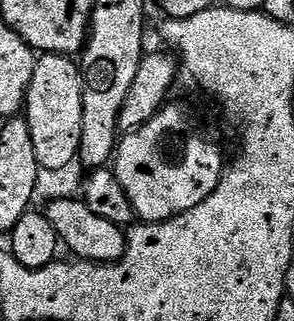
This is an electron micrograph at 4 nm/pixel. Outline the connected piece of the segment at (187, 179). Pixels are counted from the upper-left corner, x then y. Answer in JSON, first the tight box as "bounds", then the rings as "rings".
{"bounds":[112,102,222,223],"rings":[[[173,102],[158,110],[148,124],[123,133],[112,159],[113,172],[143,223],[166,222],[196,208],[200,200],[212,196],[222,179],[221,148],[202,131],[188,107]]]}

